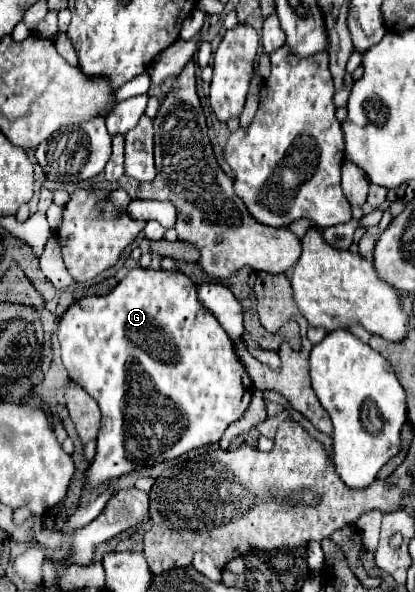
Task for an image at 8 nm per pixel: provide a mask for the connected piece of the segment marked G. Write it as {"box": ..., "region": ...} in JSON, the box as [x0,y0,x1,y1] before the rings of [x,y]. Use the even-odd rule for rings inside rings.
{"box":[58,268,252,488],"region":[[[132,268],[124,280],[118,282],[118,286],[104,294],[104,296],[88,296],[88,298],[80,298],[76,300],[62,316],[60,320],[60,330],[58,330],[58,338],[60,338],[60,348],[62,348],[62,362],[68,370],[68,376],[76,382],[80,382],[86,392],[98,402],[100,410],[102,410],[102,430],[98,434],[98,452],[96,458],[92,460],[88,474],[86,474],[86,484],[90,488],[96,488],[98,484],[104,484],[106,480],[114,480],[122,474],[134,472],[134,470],[142,470],[146,466],[154,466],[160,464],[164,460],[172,460],[182,456],[188,450],[206,446],[206,444],[216,444],[224,430],[242,418],[242,414],[246,412],[250,398],[252,398],[252,382],[242,366],[242,362],[236,356],[236,350],[232,346],[232,340],[228,338],[228,334],[222,330],[222,326],[218,324],[218,320],[204,312],[200,308],[200,302],[196,298],[196,286],[194,282],[186,276],[186,274],[178,274],[178,272],[166,272],[166,270],[148,270],[148,268]]]}

